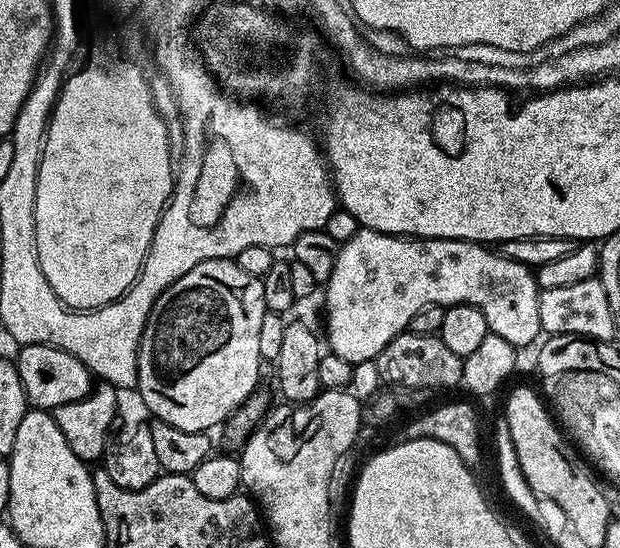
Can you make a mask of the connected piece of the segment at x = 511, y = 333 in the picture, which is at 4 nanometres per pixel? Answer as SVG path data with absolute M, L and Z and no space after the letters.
M359 227L358 231L354 233L354 236L345 240L341 247L339 247L338 257L336 258L334 267L332 267L331 276L324 283L324 289L326 289L325 343L328 345L329 351L334 352L340 358L344 358L347 362L355 366L361 366L365 360L370 360L370 362L377 361L380 350L384 350L384 346L388 346L388 342L392 342L392 338L396 338L401 332L407 331L413 325L410 323L429 304L442 304L441 306L467 304L468 306L476 306L476 310L480 310L480 314L484 314L484 322L488 322L491 333L500 338L504 338L504 342L513 344L515 349L518 350L522 350L525 344L532 343L542 332L542 327L540 326L540 298L538 297L540 289L535 269L529 264L521 264L512 258L503 256L501 251L495 250L493 247L485 244L478 244L474 240L423 240L421 238L403 238L401 236L389 236L383 232L373 232L370 228Z

